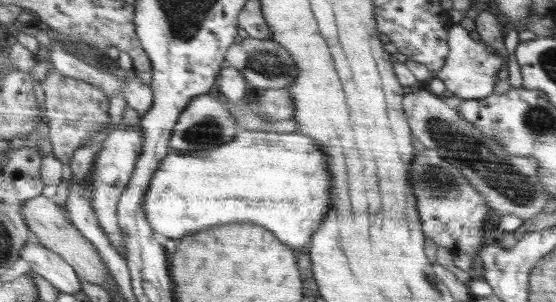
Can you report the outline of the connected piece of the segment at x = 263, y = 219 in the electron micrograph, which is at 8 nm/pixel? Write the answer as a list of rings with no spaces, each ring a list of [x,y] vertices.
[[[240,130],[230,142],[214,149],[195,153],[183,153],[182,151],[172,150],[170,155],[164,159],[163,164],[160,165],[160,169],[156,172],[156,177],[152,179],[152,188],[148,192],[147,200],[144,201],[144,210],[148,212],[148,220],[150,220],[152,228],[159,233],[160,237],[182,240],[192,233],[199,233],[210,228],[210,226],[216,226],[216,224],[226,224],[226,222],[236,222],[236,220],[250,220],[250,222],[260,224],[260,226],[264,226],[268,230],[272,230],[284,244],[303,248],[306,246],[306,242],[310,240],[310,236],[314,236],[316,230],[327,216],[330,202],[331,186],[330,174],[328,174],[328,157],[315,138],[298,132],[276,133]]]

